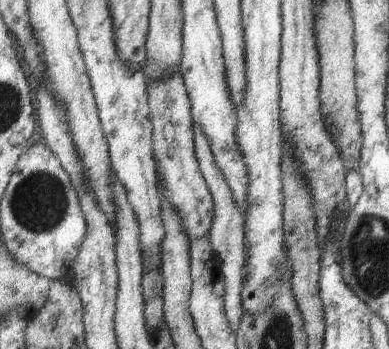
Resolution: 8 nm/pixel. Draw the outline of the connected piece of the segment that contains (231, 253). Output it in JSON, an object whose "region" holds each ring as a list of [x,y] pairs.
{"region":[[[197,126],[193,127],[193,151],[194,156],[205,182],[206,188],[210,193],[213,202],[213,219],[208,233],[208,240],[218,261],[223,277],[223,306],[224,315],[230,331],[235,332],[238,329],[240,319],[242,319],[242,307],[240,307],[240,289],[242,287],[242,273],[240,271],[244,260],[243,245],[243,217],[240,216],[238,209],[234,206],[229,188],[226,186],[220,171],[214,164],[208,143],[204,135]]]}

